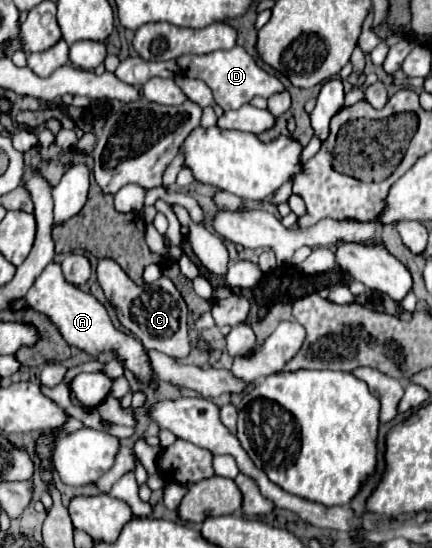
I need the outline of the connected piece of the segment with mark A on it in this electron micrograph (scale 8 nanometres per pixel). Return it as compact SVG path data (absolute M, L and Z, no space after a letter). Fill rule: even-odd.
M57 262L47 264L47 268L41 272L41 276L35 280L35 284L29 288L29 292L25 296L25 306L33 308L37 312L45 312L45 316L49 316L49 320L53 320L53 324L57 324L57 328L59 328L61 336L67 340L67 344L77 346L79 350L85 350L87 354L101 354L105 350L113 350L119 356L119 360L139 378L139 382L145 382L153 376L143 344L137 338L119 332L111 324L105 306L101 302L97 302L91 294L69 284L63 278L61 266Z

